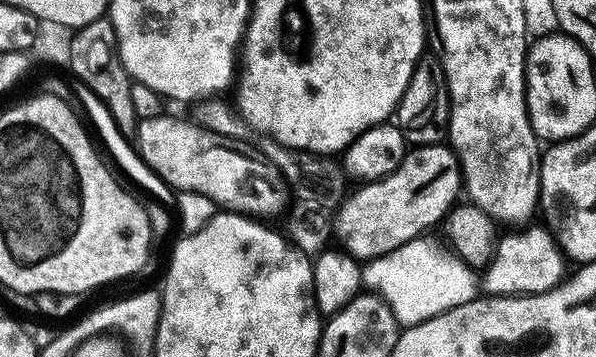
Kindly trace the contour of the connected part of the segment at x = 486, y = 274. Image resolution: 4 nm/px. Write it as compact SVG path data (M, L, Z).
M545 225L526 226L524 229L513 229L510 235L502 234L497 240L493 260L483 271L483 291L486 296L504 295L538 295L551 291L566 278L566 256L563 254L552 231Z

